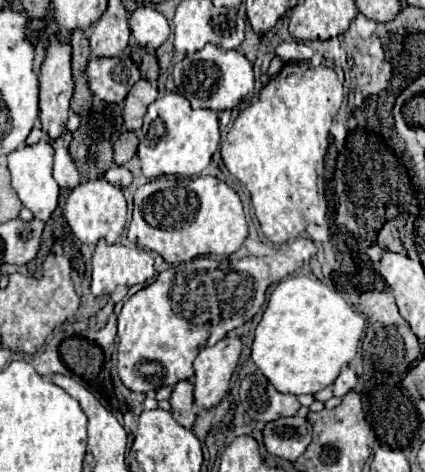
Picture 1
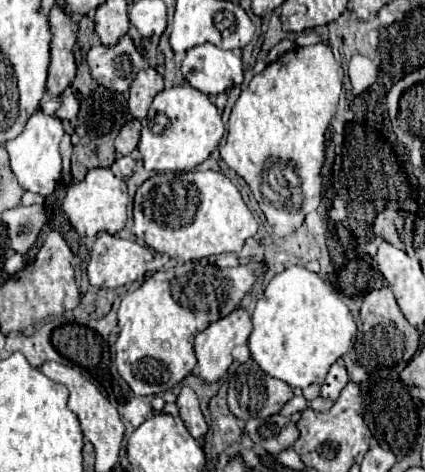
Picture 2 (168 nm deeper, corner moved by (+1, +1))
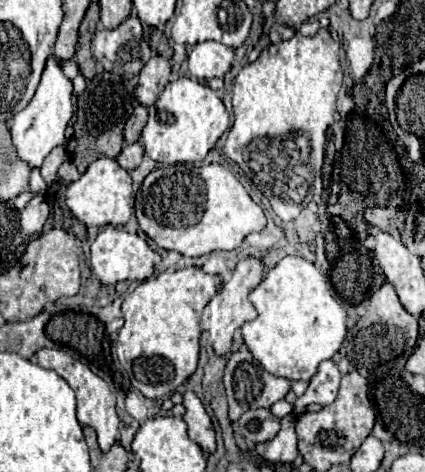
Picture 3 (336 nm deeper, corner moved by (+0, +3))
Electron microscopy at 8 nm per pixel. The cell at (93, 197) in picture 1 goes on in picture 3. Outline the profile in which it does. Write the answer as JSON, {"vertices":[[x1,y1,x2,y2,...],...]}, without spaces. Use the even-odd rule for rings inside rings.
{"vertices":[[134,142,134,144,126,144,122,148,122,152,118,154,118,162,112,158,98,158,94,160,88,170,68,186,66,190,66,204,68,208,74,212,74,216,84,222,86,226,124,226,132,214,132,178,126,170,134,170,144,156,144,148]]}

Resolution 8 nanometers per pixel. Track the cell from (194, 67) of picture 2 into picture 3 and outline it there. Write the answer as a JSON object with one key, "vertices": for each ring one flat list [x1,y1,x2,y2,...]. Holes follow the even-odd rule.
{"vertices":[[206,40,196,44,188,54,188,70,198,80,210,80,216,76,222,78,230,70,232,60,234,60,232,48,214,40]]}

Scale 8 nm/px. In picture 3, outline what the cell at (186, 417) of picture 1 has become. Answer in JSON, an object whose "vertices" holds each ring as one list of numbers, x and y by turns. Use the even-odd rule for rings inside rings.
{"vertices":[[192,390,184,394,184,406,186,406,184,422,188,424,190,440,194,440,206,456,210,456,216,450,216,436,214,436,214,426,210,416,206,414,202,402]]}

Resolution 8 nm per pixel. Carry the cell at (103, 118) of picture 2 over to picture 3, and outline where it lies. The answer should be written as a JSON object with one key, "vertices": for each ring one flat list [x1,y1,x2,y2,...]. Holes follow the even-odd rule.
{"vertices":[[100,72,96,74,86,90,78,96,78,110,76,110,76,122,74,122,74,136,66,144,66,152,70,160,76,164,78,172,82,174,88,164,92,164,100,156,116,158,122,150,122,130,128,120,128,116,134,110,134,84,130,80,124,80,122,76,116,76,114,72]]}

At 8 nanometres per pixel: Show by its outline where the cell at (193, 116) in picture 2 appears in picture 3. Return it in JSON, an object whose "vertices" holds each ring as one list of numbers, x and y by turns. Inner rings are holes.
{"vertices":[[184,76,170,82,154,106,156,114,150,114,148,124,144,126,142,144,146,154,162,164,200,162,230,126,230,116,218,94,194,78]]}

